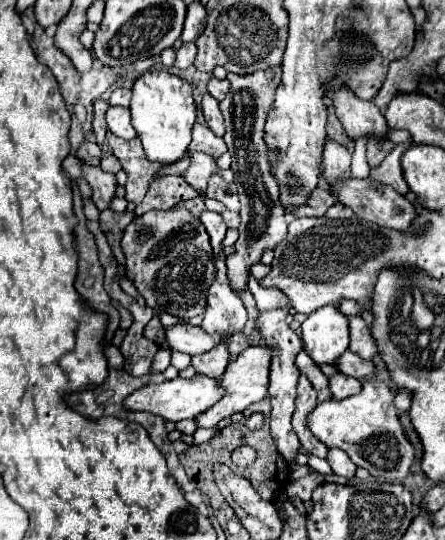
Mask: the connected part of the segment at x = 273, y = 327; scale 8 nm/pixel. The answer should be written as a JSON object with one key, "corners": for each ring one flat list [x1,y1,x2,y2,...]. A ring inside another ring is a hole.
{"corners":[[263,310,257,316,257,330,259,336,263,340,263,344,273,352,273,362,269,366,269,398,271,398,271,436,275,440,277,450,281,452,281,456,291,462,297,456,299,450,299,438,293,432,291,426,291,416,295,412,295,396,297,396,297,378,299,378,299,370,295,366,295,356,301,352,301,340,297,338,297,334,289,328,289,324,285,322,285,316,289,314,289,310]]}

